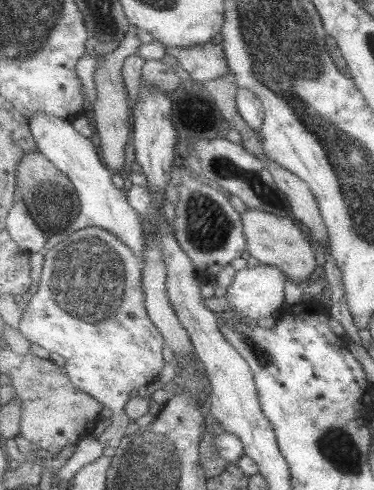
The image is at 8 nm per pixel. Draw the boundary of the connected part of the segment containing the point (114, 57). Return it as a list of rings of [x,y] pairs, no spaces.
[[[133,26],[123,42],[112,52],[105,54],[105,59],[95,65],[94,85],[96,86],[96,101],[93,105],[94,119],[100,138],[101,155],[103,161],[112,169],[118,172],[125,167],[125,151],[127,151],[127,141],[129,141],[129,129],[131,129],[131,112],[129,109],[129,95],[127,87],[123,81],[123,67],[125,59],[130,55],[136,55],[141,47],[141,41],[137,37],[137,27]]]

